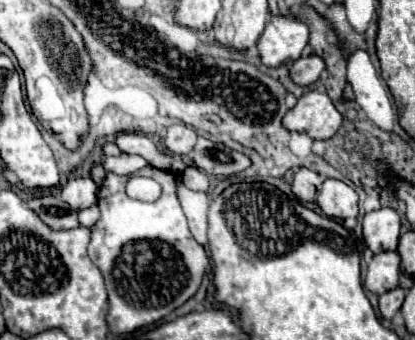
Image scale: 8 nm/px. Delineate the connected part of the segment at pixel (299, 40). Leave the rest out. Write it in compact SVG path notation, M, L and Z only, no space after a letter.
M273 16L257 40L261 62L277 68L295 62L309 40L309 28L291 16Z

